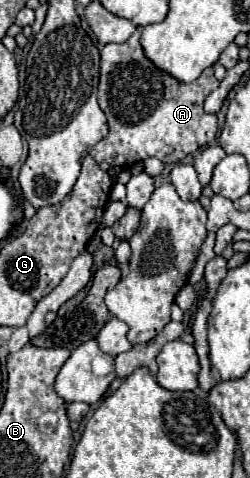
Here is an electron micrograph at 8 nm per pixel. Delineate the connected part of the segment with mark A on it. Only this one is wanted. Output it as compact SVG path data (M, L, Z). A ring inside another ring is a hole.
M137 27L137 31L129 37L129 41L125 43L109 43L103 47L101 51L101 77L99 77L99 105L109 121L109 135L105 139L101 139L91 151L89 155L101 163L107 161L113 167L131 167L137 161L143 161L147 157L157 157L159 161L167 163L167 165L175 165L183 159L187 159L189 155L193 155L195 151L199 151L201 147L209 145L217 131L217 115L213 113L205 113L203 111L203 101L205 97L219 87L219 81L213 77L213 69L205 69L201 73L199 79L191 81L191 83L181 83L177 81L173 75L165 73L163 69L155 67L151 63L151 59L147 59L143 47L141 47L141 31L143 27Z

